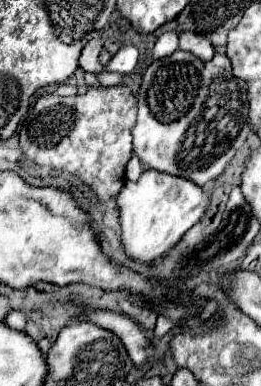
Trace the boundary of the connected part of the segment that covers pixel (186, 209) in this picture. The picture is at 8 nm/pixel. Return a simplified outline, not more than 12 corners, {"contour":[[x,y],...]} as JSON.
{"contour":[[146,169],[116,197],[130,259],[162,259],[210,195]]}

